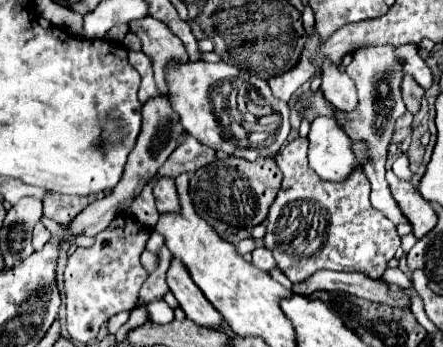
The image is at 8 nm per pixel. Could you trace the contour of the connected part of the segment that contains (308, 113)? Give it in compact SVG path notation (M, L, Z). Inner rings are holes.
M321 89L317 93L311 93L311 91L301 93L297 97L297 101L295 101L295 109L297 109L299 117L307 119L309 123L315 121L319 115L325 115L325 117L331 117L331 119L337 121L337 117L335 117L337 109L325 99L325 95L323 95Z

